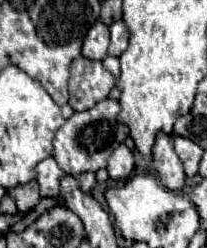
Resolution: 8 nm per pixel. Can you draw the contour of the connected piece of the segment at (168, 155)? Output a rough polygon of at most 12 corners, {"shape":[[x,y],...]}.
{"shape":[[158,134],[152,166],[168,190],[182,190],[186,174],[174,136]]}

